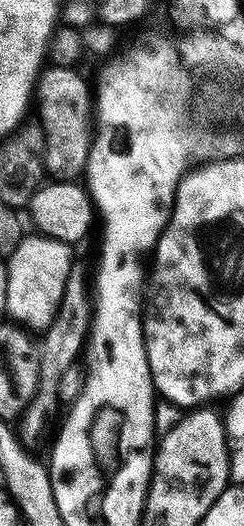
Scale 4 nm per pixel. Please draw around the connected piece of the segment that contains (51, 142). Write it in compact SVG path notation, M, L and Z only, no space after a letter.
M51 65L39 72L37 80L37 121L45 133L43 166L48 176L59 181L75 181L86 172L93 142L93 91L77 72L75 67Z

